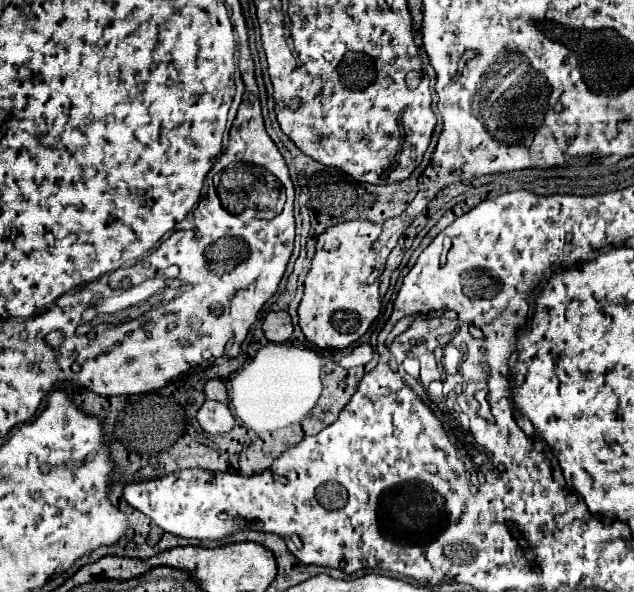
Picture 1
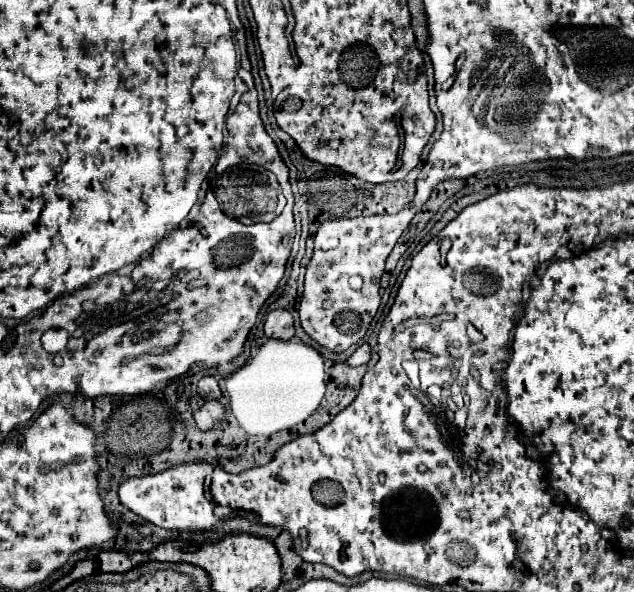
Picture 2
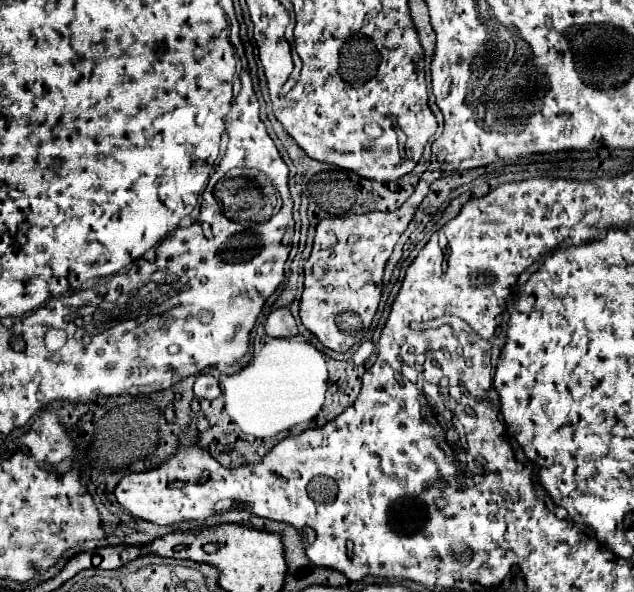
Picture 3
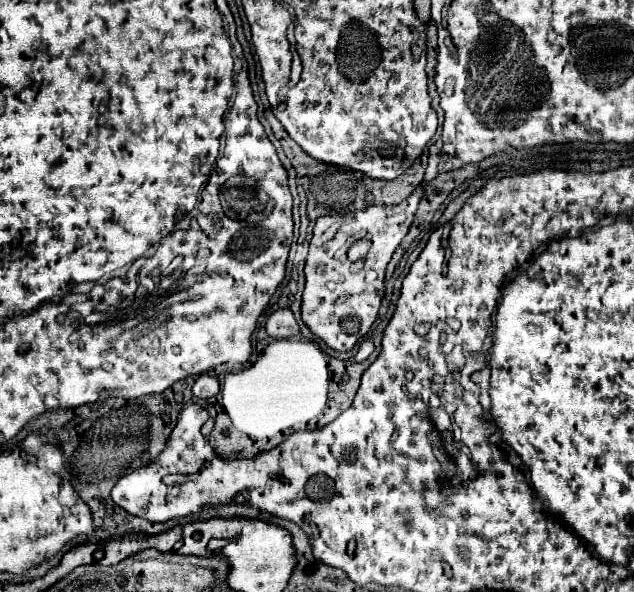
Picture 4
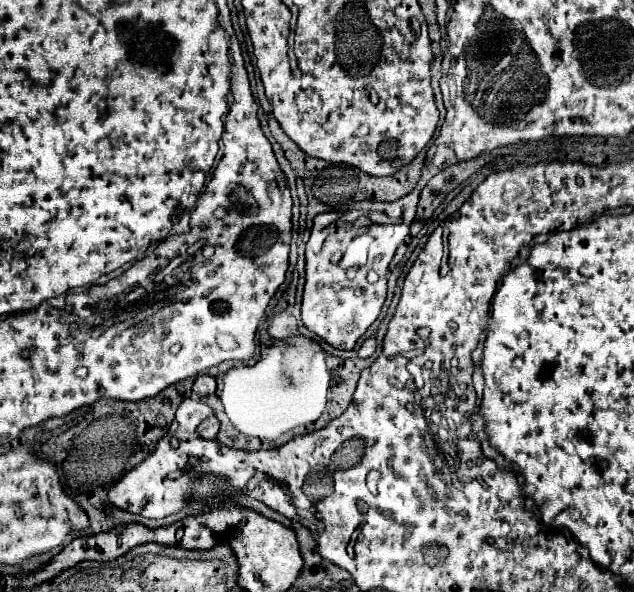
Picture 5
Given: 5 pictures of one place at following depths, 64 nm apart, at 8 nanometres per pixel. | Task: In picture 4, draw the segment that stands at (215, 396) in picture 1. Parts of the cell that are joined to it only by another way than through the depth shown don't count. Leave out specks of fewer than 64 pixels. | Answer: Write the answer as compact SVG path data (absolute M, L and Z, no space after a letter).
M202 374L202 376L196 378L192 392L194 392L196 398L208 400L208 398L212 398L212 396L216 396L216 394L220 392L220 384L218 384L216 378L212 378L212 376L208 376L208 374Z

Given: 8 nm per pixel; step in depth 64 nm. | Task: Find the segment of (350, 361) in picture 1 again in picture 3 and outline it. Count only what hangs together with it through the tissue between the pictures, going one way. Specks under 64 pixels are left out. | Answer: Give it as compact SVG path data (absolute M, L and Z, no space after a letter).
M362 342L360 348L356 350L356 354L352 356L352 362L354 364L364 364L368 360L368 356L372 354L372 350L374 350L374 344L372 342Z

